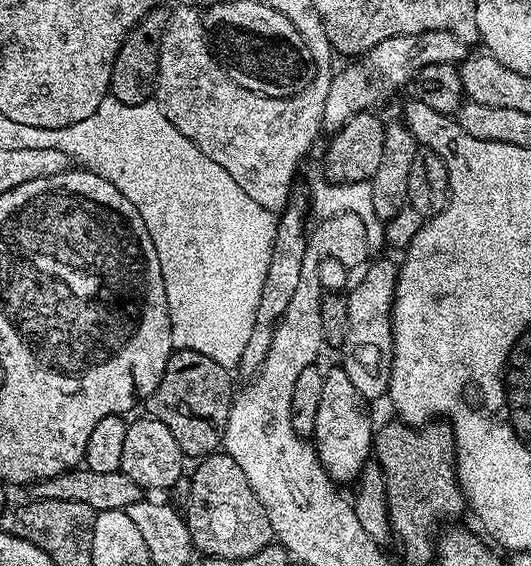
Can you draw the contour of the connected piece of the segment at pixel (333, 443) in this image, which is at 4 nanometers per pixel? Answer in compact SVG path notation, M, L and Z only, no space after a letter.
M343 367L327 369L324 372L322 399L318 406L318 419L314 422L314 447L326 474L337 485L345 486L360 476L364 463L374 452L374 424L368 417L369 405L364 397L354 390L354 382L346 378Z

